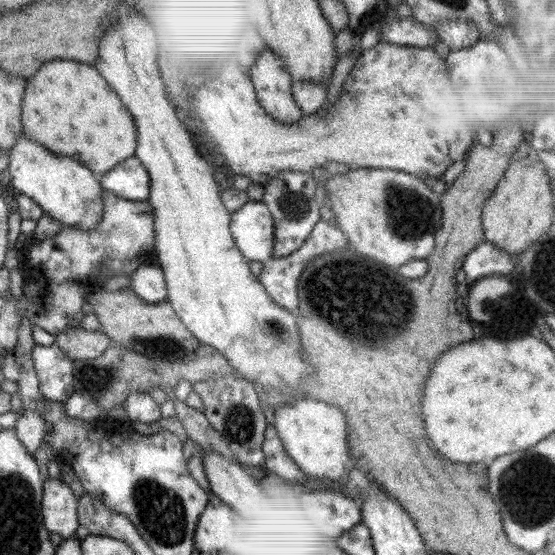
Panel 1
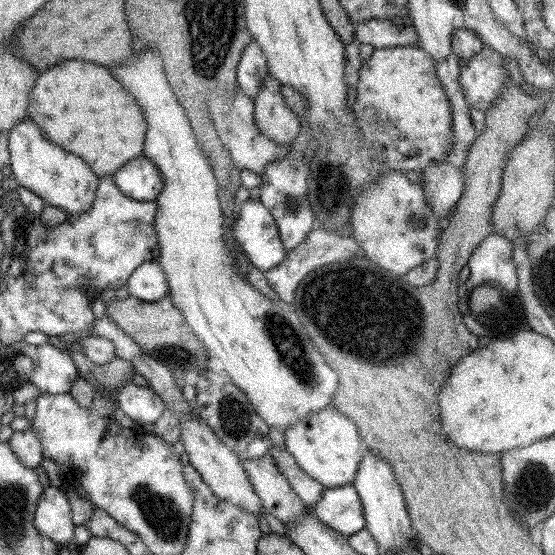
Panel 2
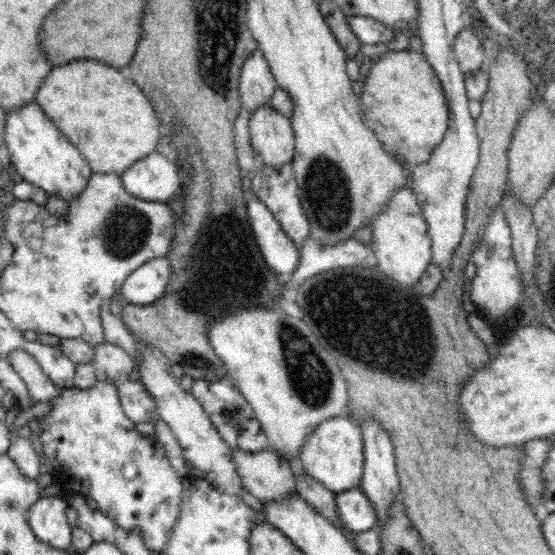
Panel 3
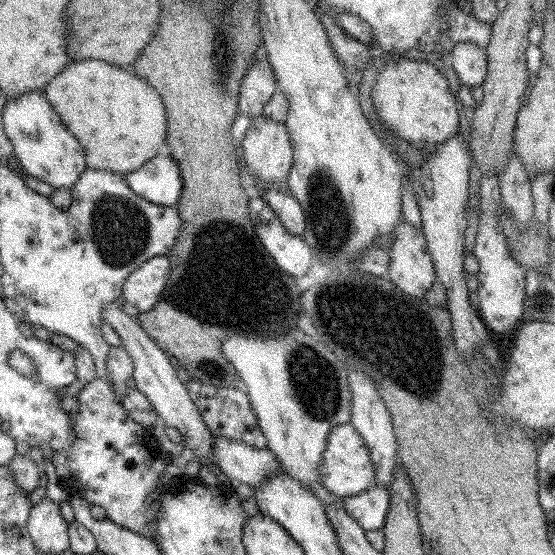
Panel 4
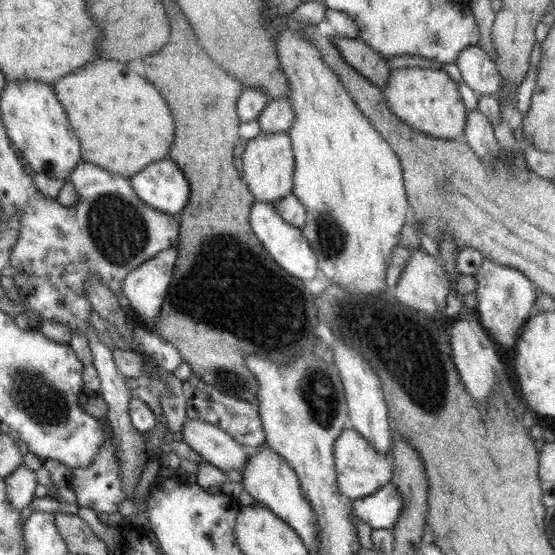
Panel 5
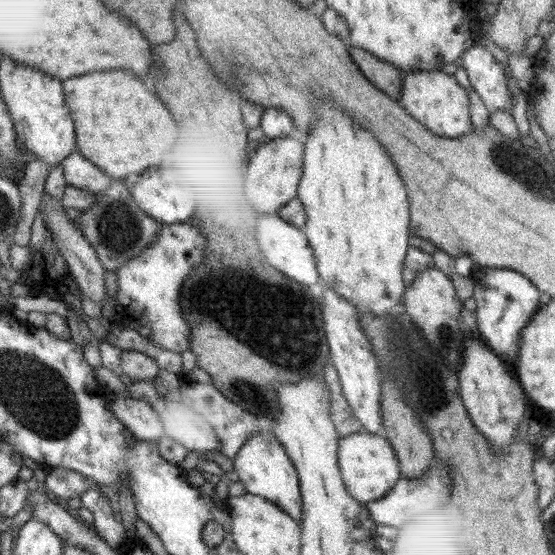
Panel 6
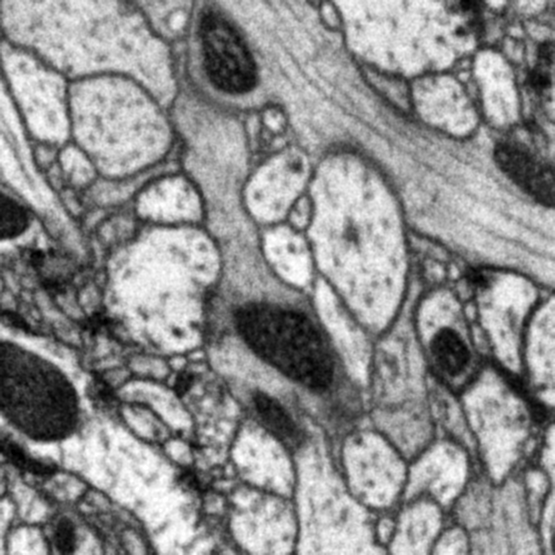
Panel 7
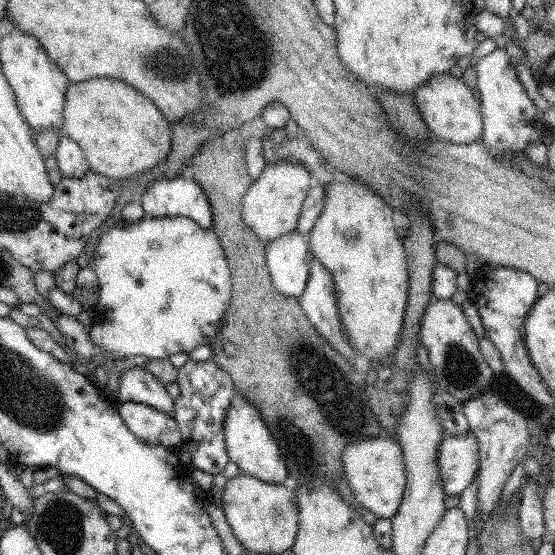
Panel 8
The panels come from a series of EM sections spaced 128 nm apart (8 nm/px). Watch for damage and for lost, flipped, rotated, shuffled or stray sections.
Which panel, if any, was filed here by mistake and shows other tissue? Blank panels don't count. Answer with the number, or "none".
none

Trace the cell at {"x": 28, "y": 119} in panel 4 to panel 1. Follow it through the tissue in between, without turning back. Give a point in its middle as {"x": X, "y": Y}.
{"x": 65, "y": 191}

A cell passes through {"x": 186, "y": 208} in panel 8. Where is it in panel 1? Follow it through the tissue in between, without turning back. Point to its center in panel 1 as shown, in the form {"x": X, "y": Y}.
{"x": 128, "y": 180}

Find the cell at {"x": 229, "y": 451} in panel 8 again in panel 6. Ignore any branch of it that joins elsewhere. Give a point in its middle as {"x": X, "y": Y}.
{"x": 263, "y": 468}

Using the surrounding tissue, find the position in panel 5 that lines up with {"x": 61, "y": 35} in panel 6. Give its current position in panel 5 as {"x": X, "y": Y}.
{"x": 61, "y": 35}

